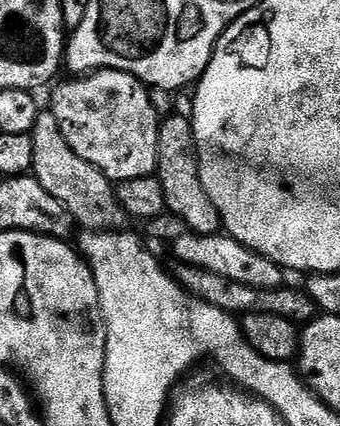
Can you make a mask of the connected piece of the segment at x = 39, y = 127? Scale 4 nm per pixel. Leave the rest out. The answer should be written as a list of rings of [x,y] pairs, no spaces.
[[[52,112],[38,113],[32,136],[35,144],[32,177],[37,178],[39,184],[43,184],[43,188],[47,188],[47,192],[51,192],[51,196],[55,196],[55,200],[59,200],[59,204],[63,204],[63,208],[67,208],[74,223],[78,227],[85,226],[81,228],[89,232],[120,231],[124,227],[121,225],[127,222],[127,215],[117,203],[114,183],[110,182],[107,176],[103,176],[103,172],[99,172],[99,168],[95,168],[91,164],[87,164],[87,160],[75,156],[71,144],[67,144],[67,140],[63,140],[63,134],[59,132],[59,124]]]

